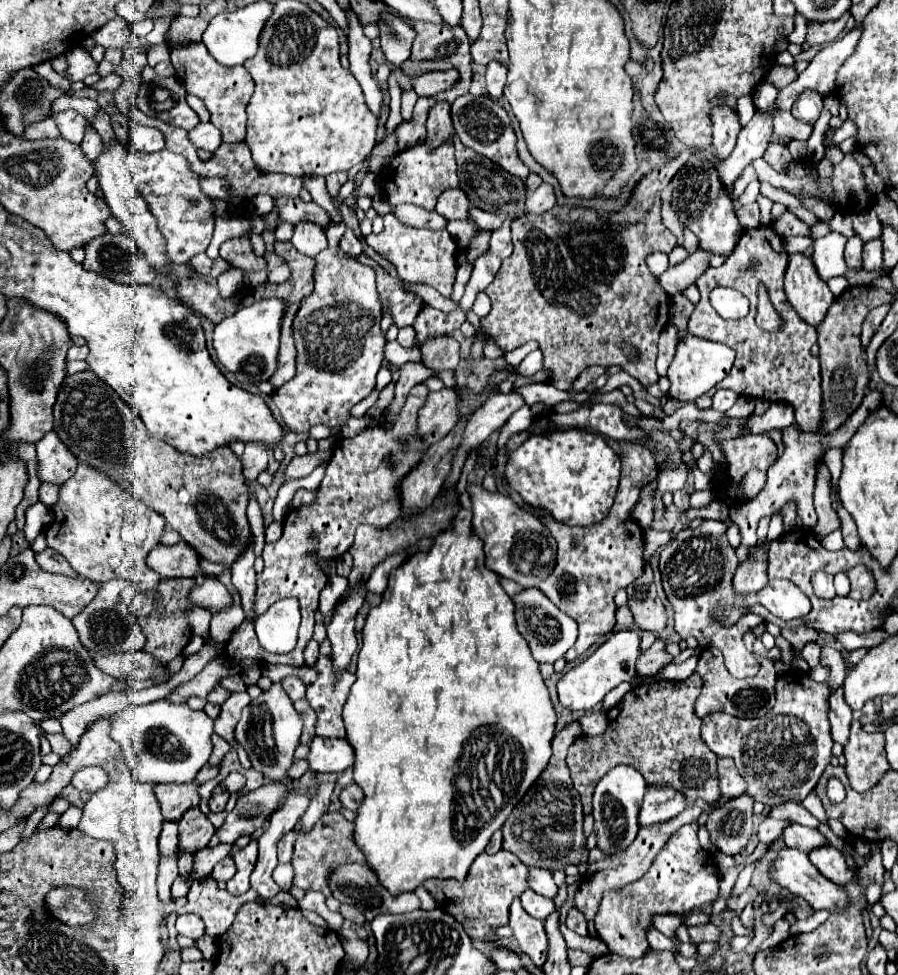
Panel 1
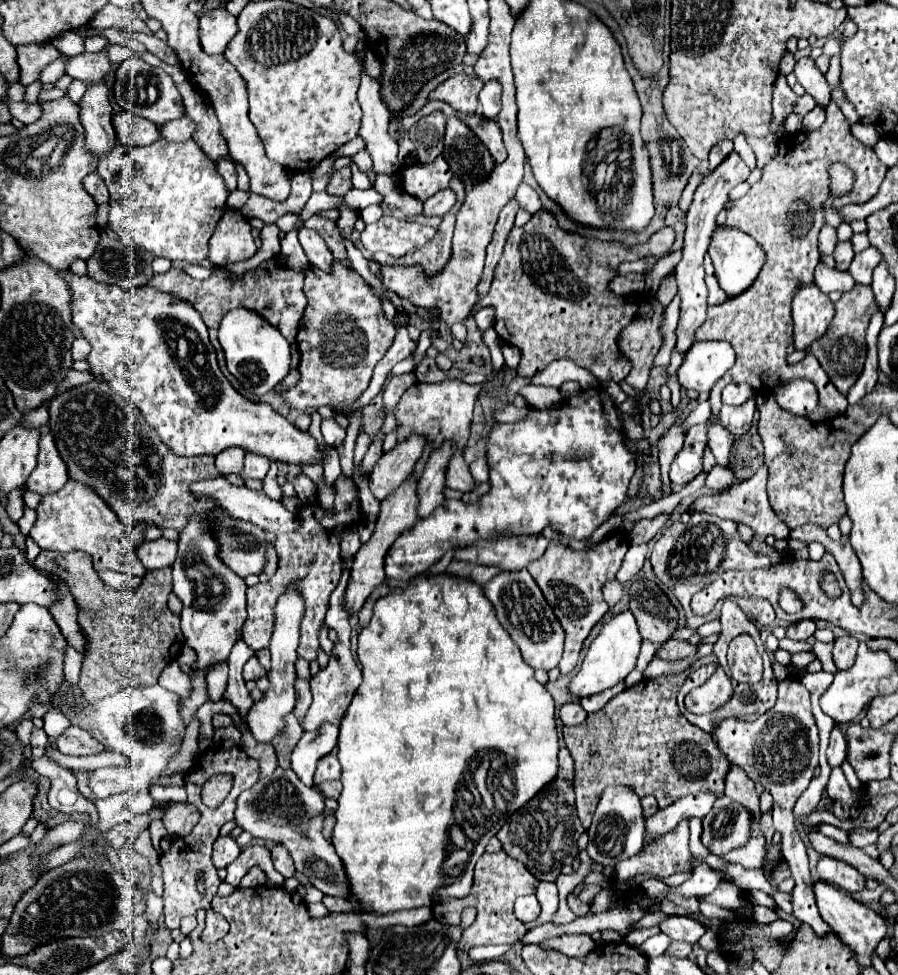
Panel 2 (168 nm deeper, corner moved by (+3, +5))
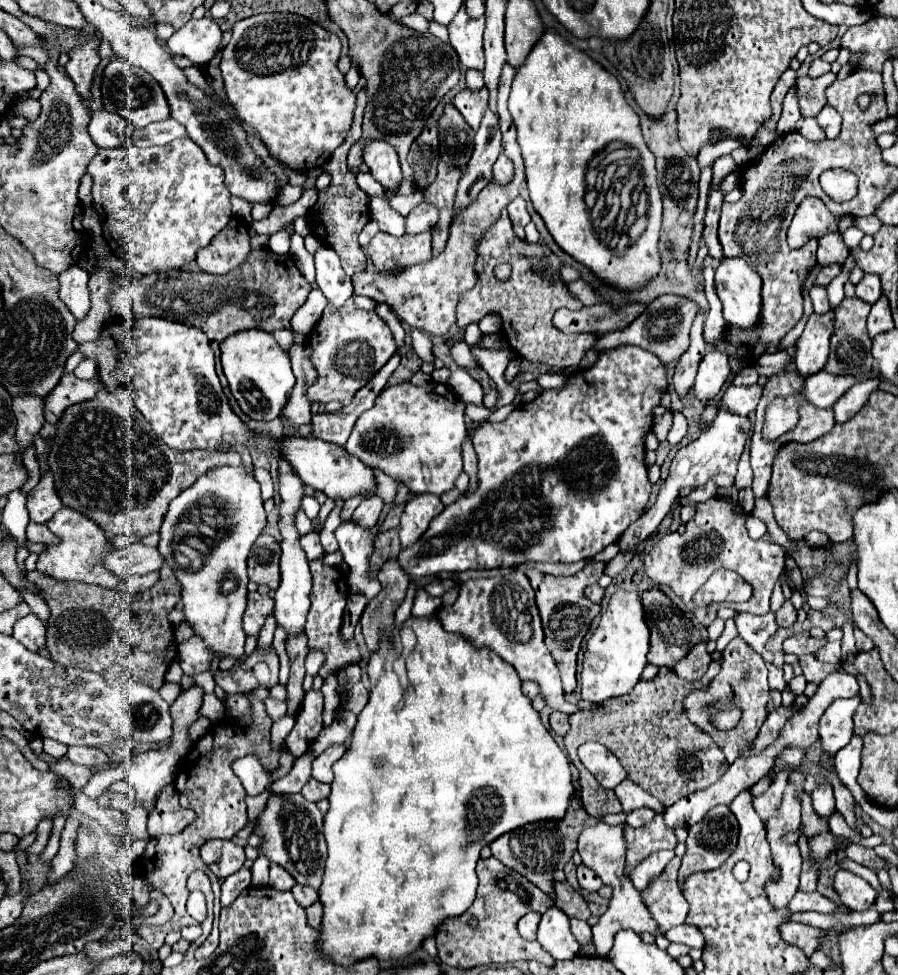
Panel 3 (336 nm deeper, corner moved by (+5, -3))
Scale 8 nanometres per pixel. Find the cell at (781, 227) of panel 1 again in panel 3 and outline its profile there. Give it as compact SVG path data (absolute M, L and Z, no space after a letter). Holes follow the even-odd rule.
M828 232L818 240L816 260L818 264L826 266L832 262L844 262L848 256L848 248L842 242L840 232Z

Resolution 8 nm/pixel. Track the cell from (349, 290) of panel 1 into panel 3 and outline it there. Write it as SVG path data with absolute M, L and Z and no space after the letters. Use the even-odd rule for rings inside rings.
M352 298L344 304L344 308L332 308L332 304L324 308L322 318L308 334L308 346L310 360L318 374L316 384L312 384L306 392L310 404L326 404L338 400L342 402L342 406L348 406L354 394L364 388L364 384L368 384L368 380L372 380L372 376L396 352L388 324L376 312L356 308Z

